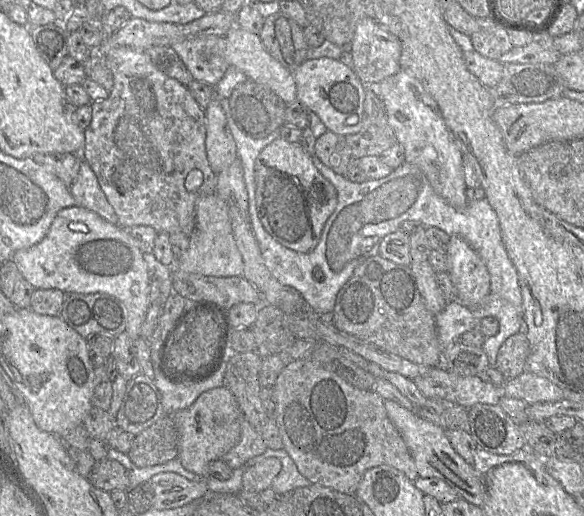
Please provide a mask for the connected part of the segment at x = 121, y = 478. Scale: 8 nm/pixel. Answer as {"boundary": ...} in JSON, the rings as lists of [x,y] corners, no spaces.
{"boundary":[[[105,458],[95,461],[87,479],[93,486],[106,492],[126,491],[129,485],[129,472],[118,461]]]}

